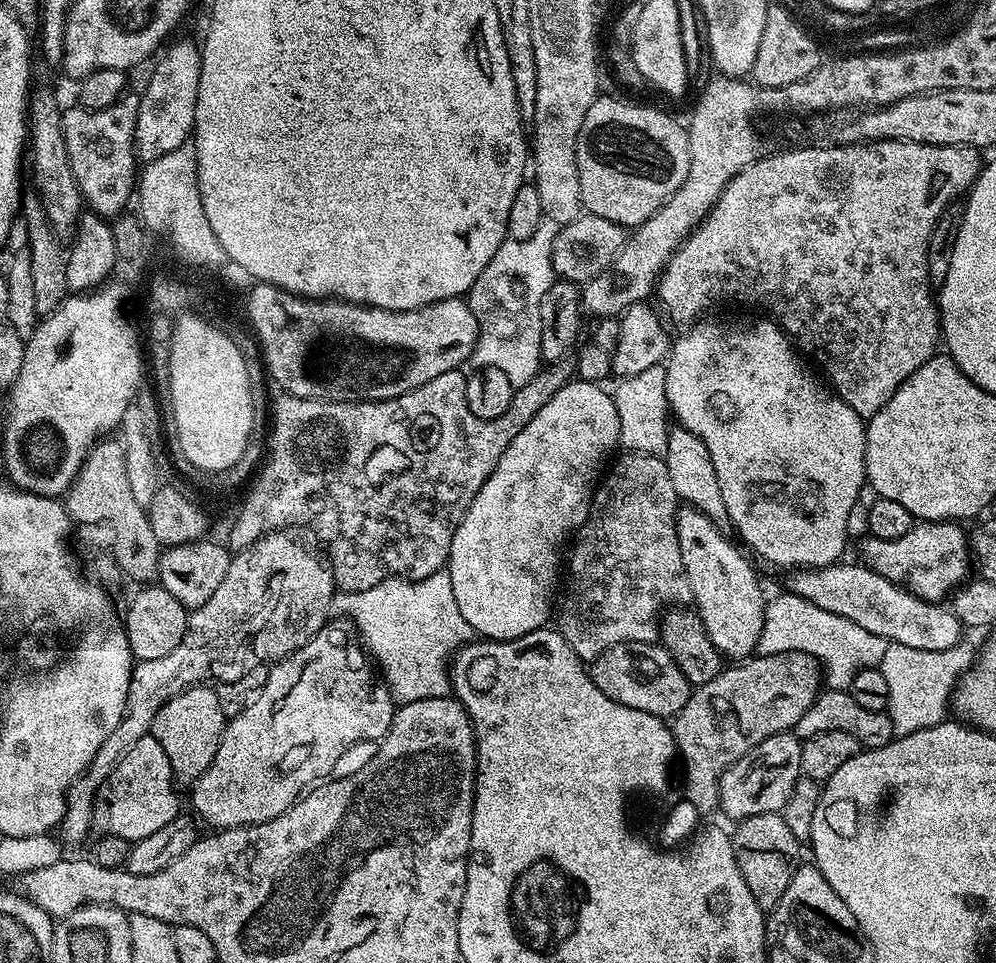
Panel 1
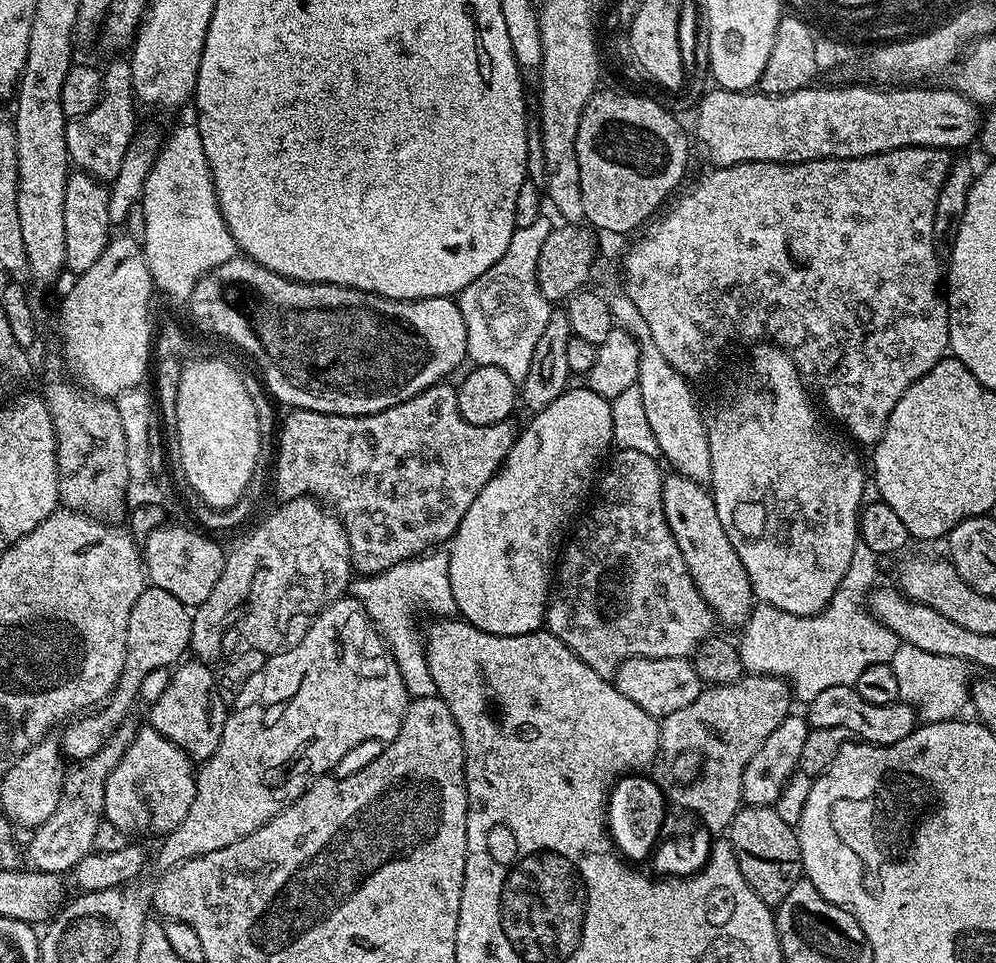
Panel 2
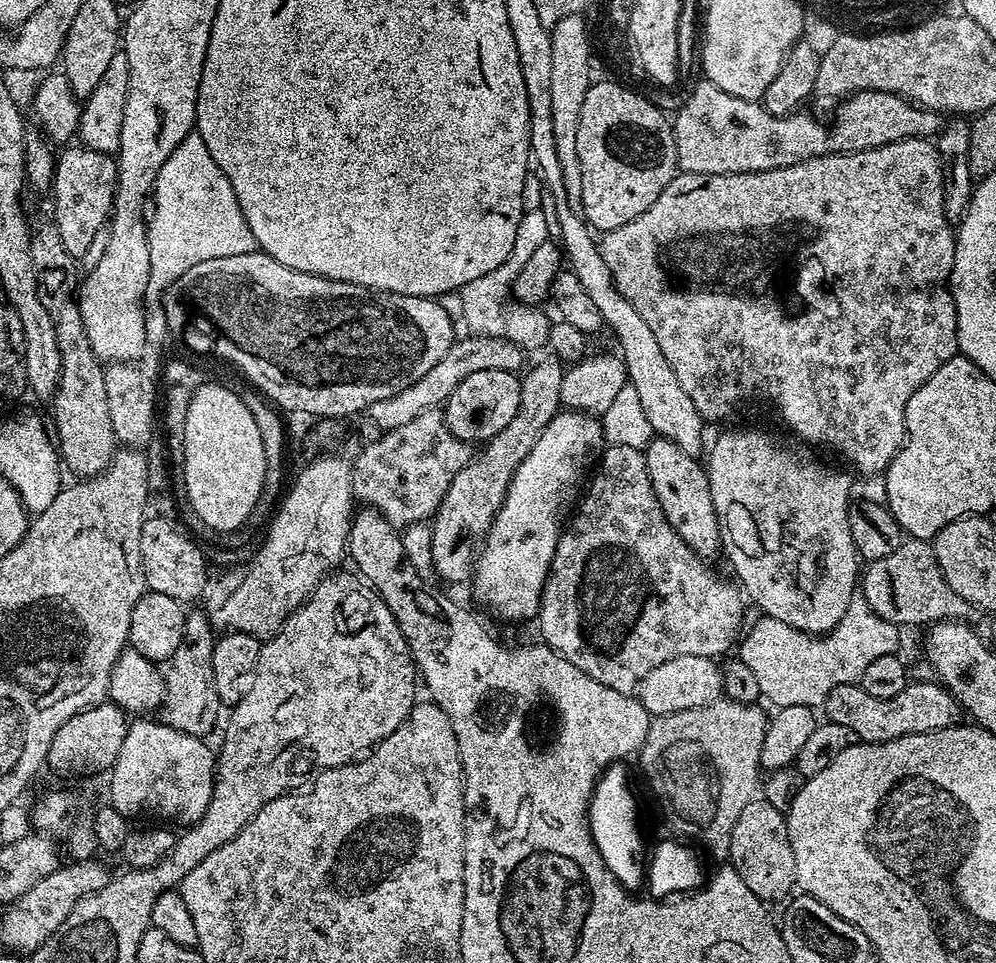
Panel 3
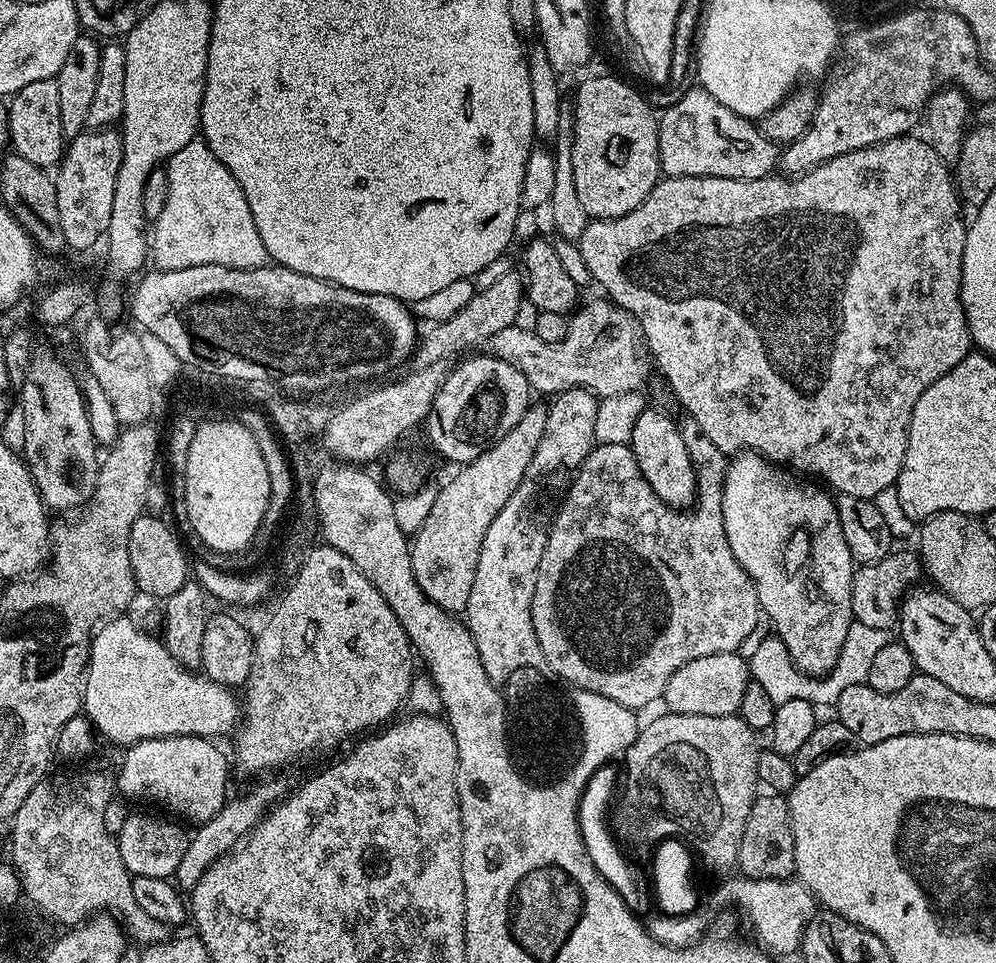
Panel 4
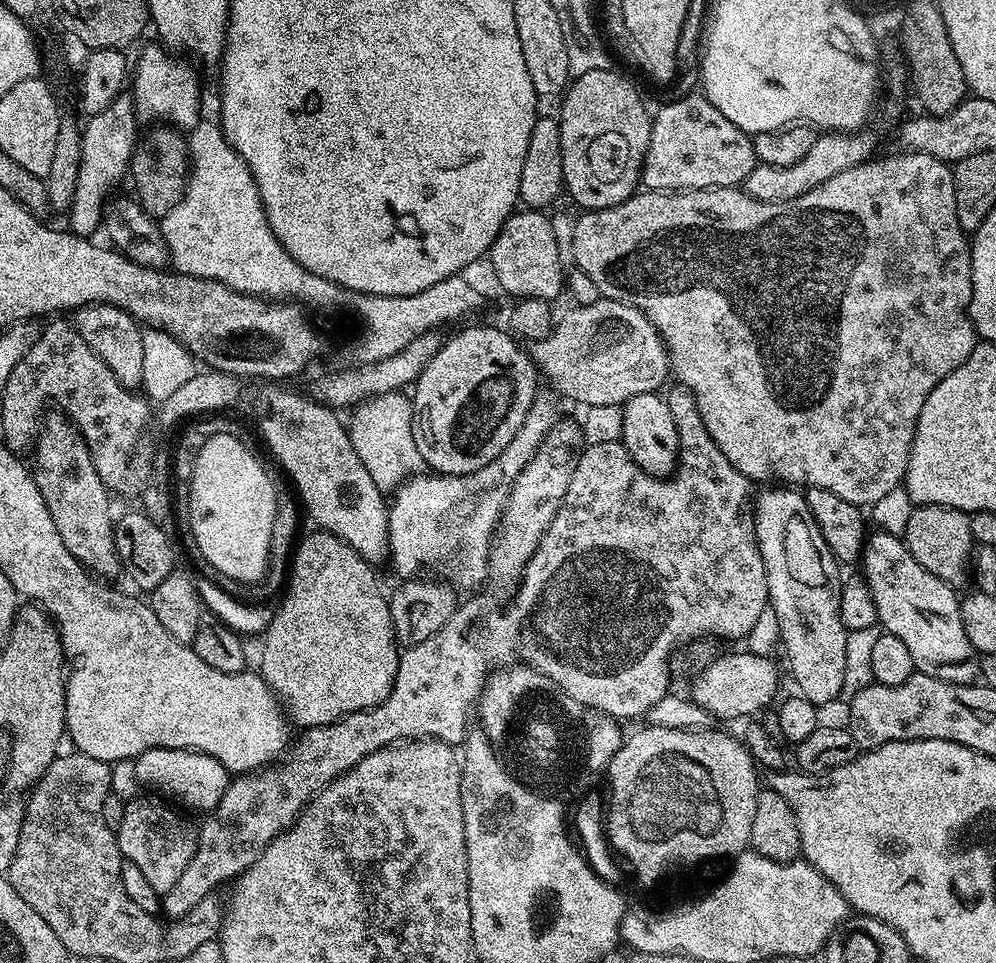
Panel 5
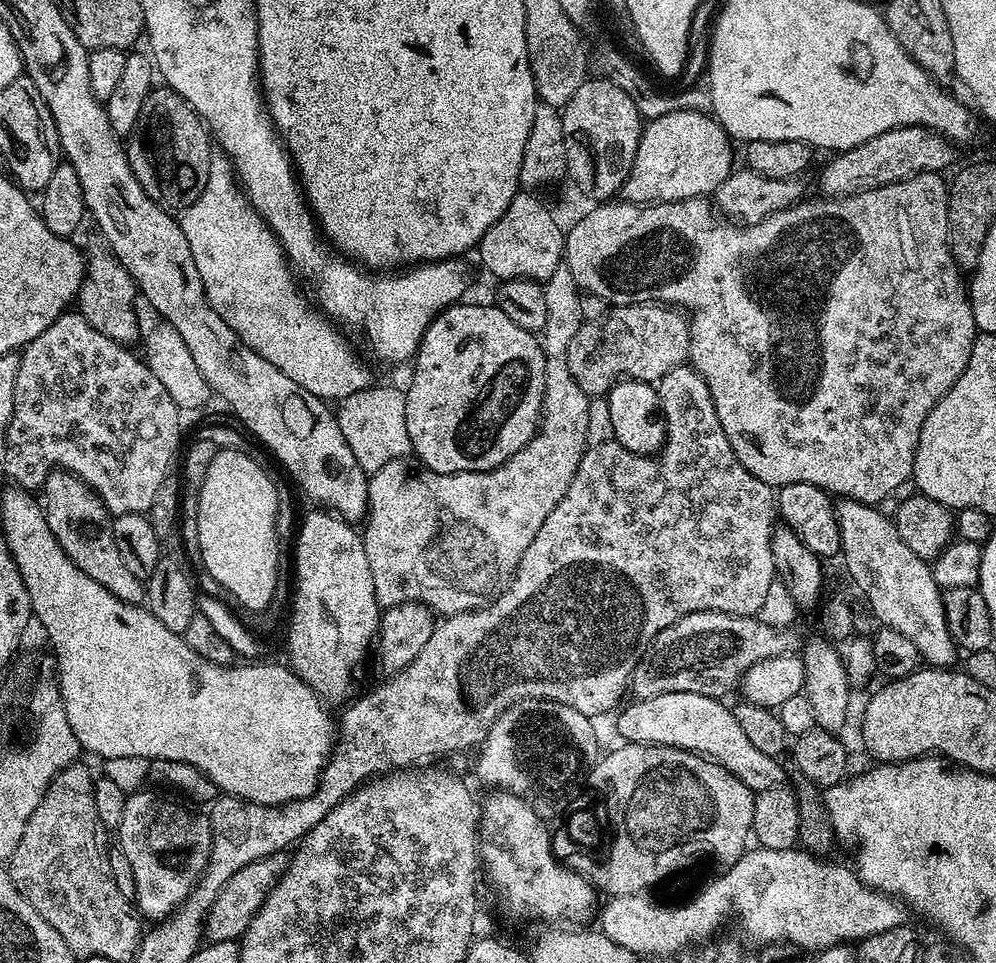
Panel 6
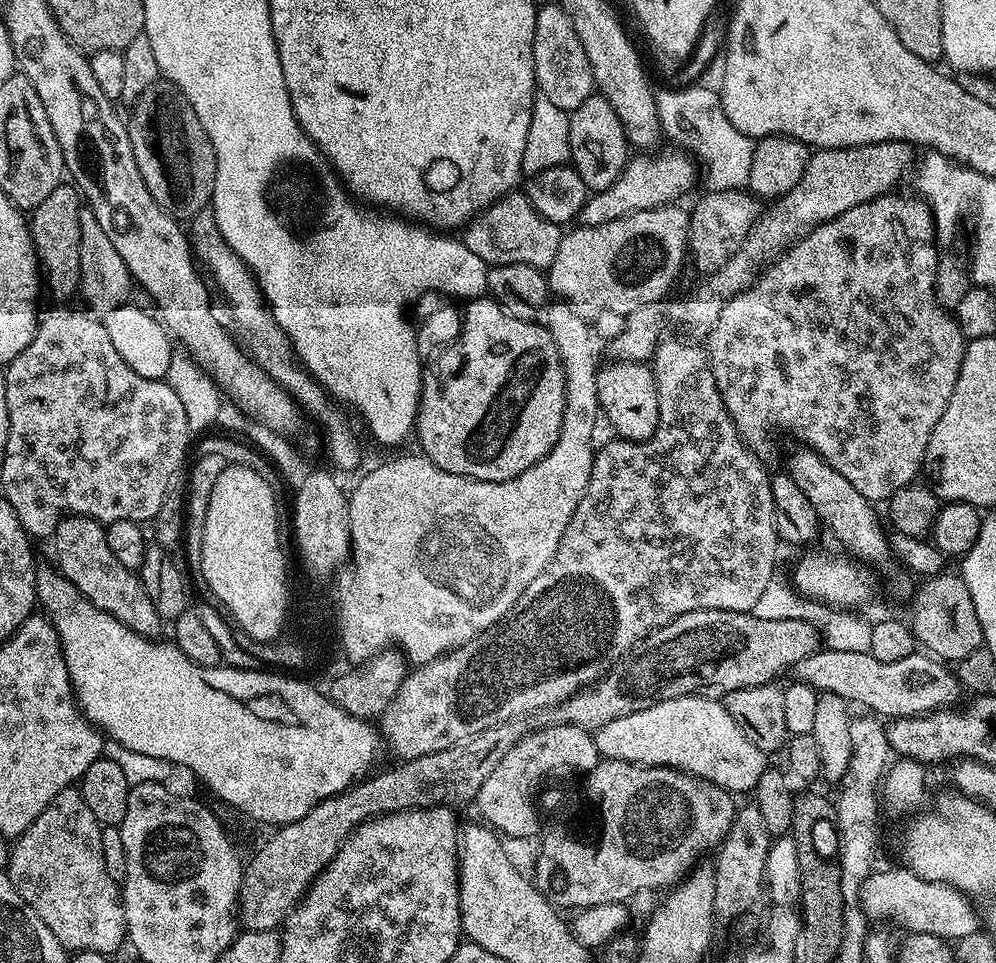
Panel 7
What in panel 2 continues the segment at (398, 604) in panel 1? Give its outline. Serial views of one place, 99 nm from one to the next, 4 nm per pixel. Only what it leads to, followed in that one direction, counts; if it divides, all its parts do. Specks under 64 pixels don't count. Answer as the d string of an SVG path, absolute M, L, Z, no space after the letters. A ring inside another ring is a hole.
M429 550L413 560L404 560L393 568L387 568L377 576L365 576L351 581L350 595L362 606L380 631L389 652L398 662L402 682L406 682L409 697L435 696L434 678L430 678L430 666L424 653L425 637L422 628L416 625L416 611L425 608L436 618L448 618L456 612L454 594L450 590L448 553L444 550Z

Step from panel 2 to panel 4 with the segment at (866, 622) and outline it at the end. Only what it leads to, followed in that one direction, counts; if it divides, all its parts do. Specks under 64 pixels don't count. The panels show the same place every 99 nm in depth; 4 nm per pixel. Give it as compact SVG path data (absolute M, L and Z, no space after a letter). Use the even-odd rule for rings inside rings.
M854 622L847 631L846 641L843 642L835 666L824 677L813 677L797 670L796 665L789 658L789 651L786 650L785 644L779 637L769 636L754 651L754 656L749 658L749 673L751 679L762 686L762 690L766 691L770 700L776 705L801 699L809 701L813 706L821 706L820 704L832 706L847 687L867 683L871 661L878 651L891 643L891 640L892 636L889 631L877 630L874 627Z

